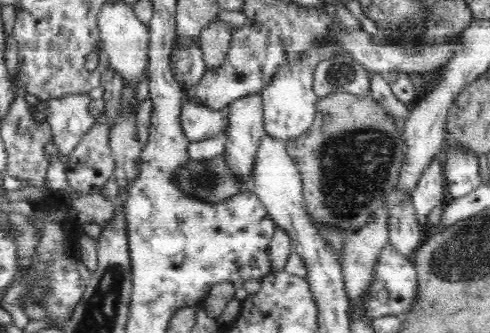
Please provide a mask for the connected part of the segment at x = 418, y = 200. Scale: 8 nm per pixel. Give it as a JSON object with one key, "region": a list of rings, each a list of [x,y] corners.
{"region":[[[440,158],[434,159],[434,162],[423,171],[422,178],[411,191],[418,224],[420,227],[426,227],[426,216],[442,203],[442,191],[444,191],[444,168],[440,165]]]}

